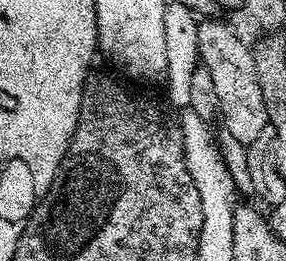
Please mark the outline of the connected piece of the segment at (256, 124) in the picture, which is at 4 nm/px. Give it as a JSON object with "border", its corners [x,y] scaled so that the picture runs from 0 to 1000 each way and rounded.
{"border":[[[717,73],[689,103],[689,215],[713,264],[738,272],[738,303],[752,314],[766,464],[843,563],[881,556],[941,479],[920,349],[892,287],[881,184],[867,169],[857,176],[829,146],[825,119],[783,96],[773,73]]]}

